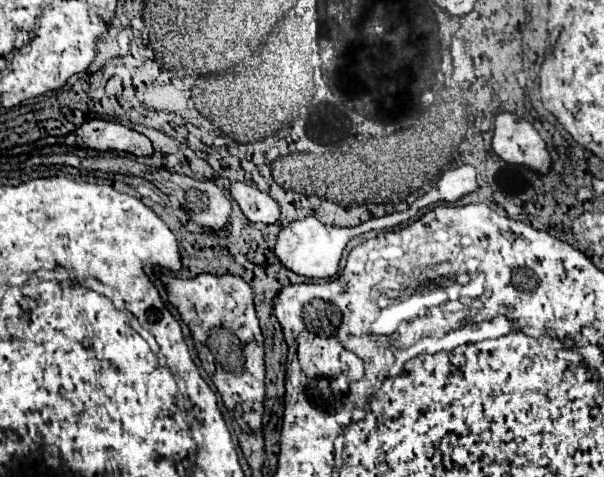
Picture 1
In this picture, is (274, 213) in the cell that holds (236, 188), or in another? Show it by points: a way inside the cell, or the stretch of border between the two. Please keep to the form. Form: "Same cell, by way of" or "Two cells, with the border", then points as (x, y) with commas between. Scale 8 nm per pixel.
Same cell, by way of (265, 204)

